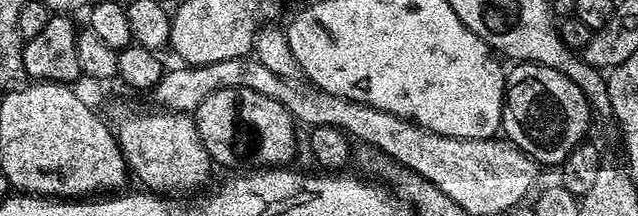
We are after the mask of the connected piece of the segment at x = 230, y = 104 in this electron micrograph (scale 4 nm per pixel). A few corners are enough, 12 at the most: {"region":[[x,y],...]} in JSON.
{"region":[[215,90],[195,113],[214,165],[285,166],[298,125],[275,98]]}

